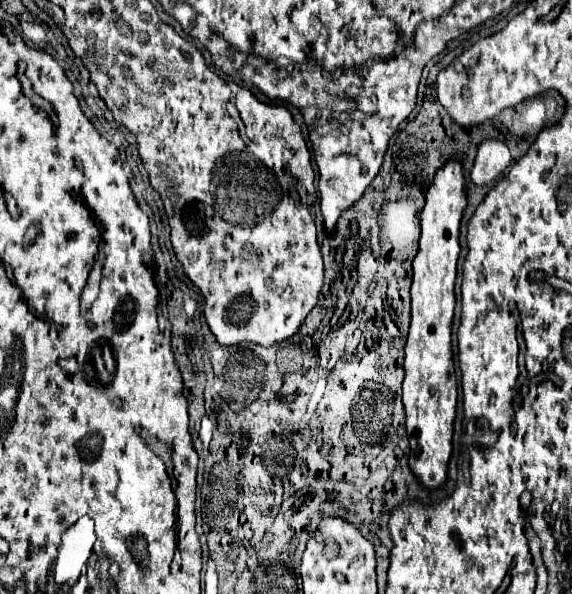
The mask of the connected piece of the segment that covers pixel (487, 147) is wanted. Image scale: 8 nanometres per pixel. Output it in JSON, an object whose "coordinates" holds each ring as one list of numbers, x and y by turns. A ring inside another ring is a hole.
{"coordinates":[[483,139,479,143,479,151,475,157,475,165,471,171,471,181,475,185,483,185,487,181,495,181,501,171,511,163,509,147,497,139]]}

